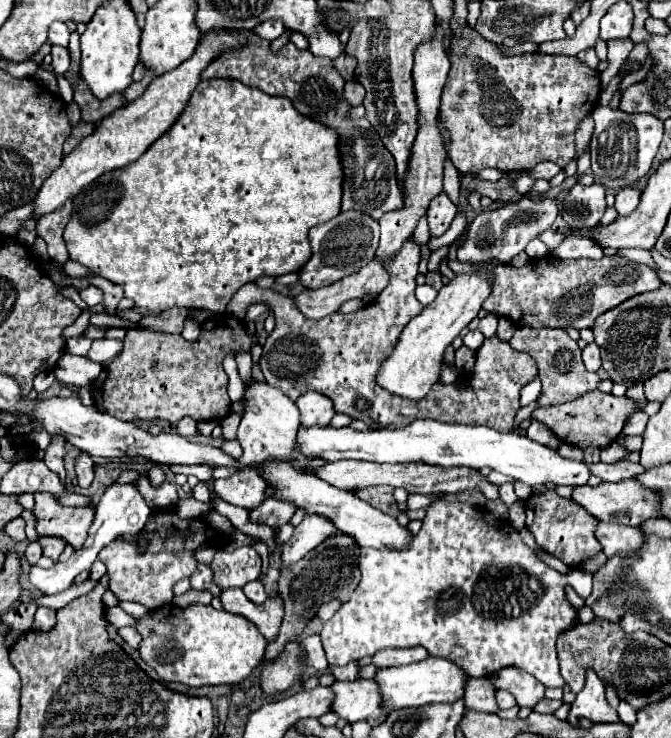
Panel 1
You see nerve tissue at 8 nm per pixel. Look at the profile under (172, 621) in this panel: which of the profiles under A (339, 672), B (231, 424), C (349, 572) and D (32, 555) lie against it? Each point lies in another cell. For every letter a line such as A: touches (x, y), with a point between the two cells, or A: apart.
A: apart
B: apart
C: touches (264, 650)
D: apart

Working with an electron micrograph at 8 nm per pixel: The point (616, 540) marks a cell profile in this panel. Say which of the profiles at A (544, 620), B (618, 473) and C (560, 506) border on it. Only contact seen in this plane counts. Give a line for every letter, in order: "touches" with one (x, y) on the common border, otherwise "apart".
A: apart
B: apart
C: touches (596, 536)

